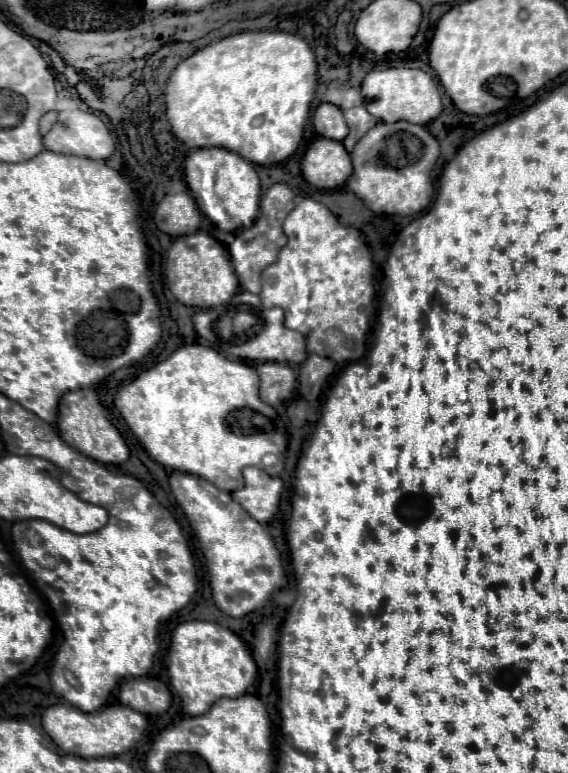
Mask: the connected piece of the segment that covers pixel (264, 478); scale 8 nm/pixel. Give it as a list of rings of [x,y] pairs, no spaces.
[[[248,466],[242,470],[244,486],[232,492],[232,498],[260,524],[268,522],[280,502],[282,480],[278,476],[270,476],[256,466]]]

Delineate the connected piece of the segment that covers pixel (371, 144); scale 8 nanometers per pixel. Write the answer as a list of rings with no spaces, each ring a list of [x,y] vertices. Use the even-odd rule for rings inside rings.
[[[408,122],[376,124],[352,150],[354,172],[346,186],[376,214],[412,216],[422,212],[432,198],[430,172],[440,156],[438,140],[424,128]]]

